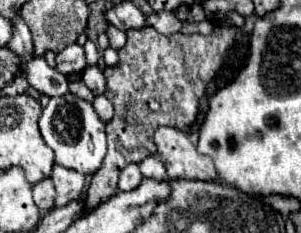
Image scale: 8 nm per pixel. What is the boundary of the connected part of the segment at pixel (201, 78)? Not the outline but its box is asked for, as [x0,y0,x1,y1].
[83,26,233,214]

